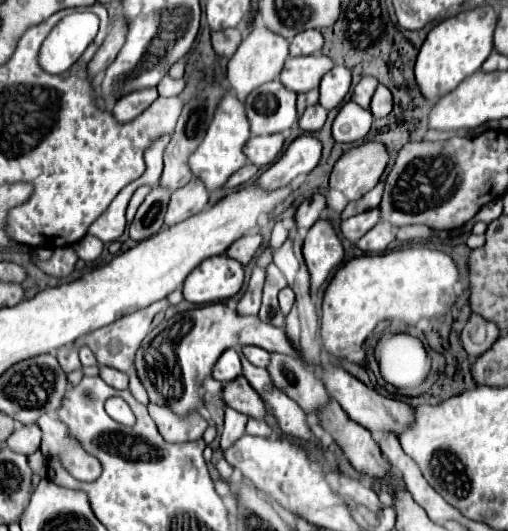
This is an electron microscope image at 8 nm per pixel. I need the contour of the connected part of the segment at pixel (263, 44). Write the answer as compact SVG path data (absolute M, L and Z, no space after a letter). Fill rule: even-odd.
M253 28L253 32L241 42L235 56L229 60L229 66L227 66L229 86L237 92L237 98L245 102L245 98L249 96L249 92L253 92L253 88L273 82L279 76L287 56L289 56L289 42L283 36L277 36L267 28Z

